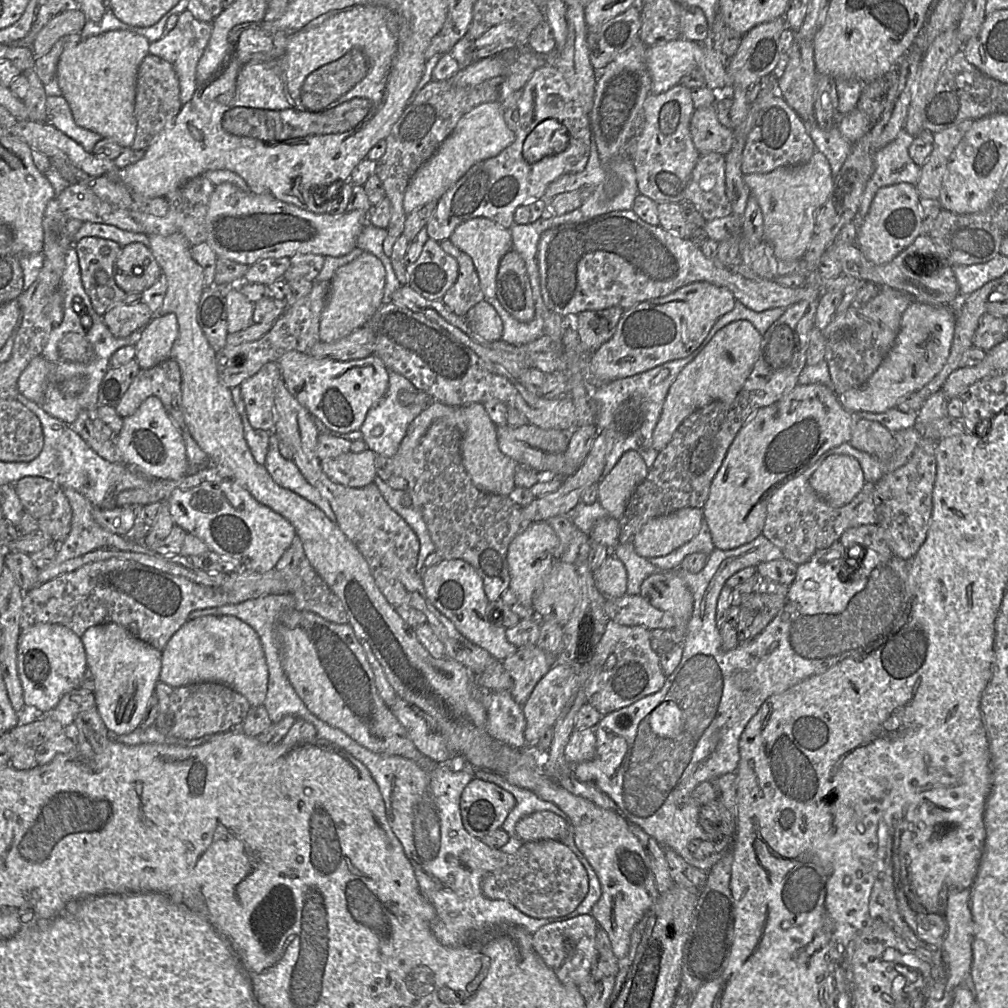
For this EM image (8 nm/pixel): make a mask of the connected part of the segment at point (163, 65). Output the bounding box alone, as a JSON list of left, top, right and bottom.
[130,54,181,150]

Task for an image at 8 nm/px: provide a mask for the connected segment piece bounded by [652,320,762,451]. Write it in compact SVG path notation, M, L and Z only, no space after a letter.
M737 320L721 328L688 363L669 388L661 415L652 435L652 448L661 451L680 424L694 411L713 401L730 404L743 387L758 358L762 334L747 320Z

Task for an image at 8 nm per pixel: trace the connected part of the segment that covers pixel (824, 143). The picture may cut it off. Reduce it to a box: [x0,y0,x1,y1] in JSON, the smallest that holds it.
[805,121,852,176]

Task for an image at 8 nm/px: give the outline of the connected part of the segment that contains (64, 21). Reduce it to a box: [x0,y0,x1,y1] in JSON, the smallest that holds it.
[32,9,87,58]

